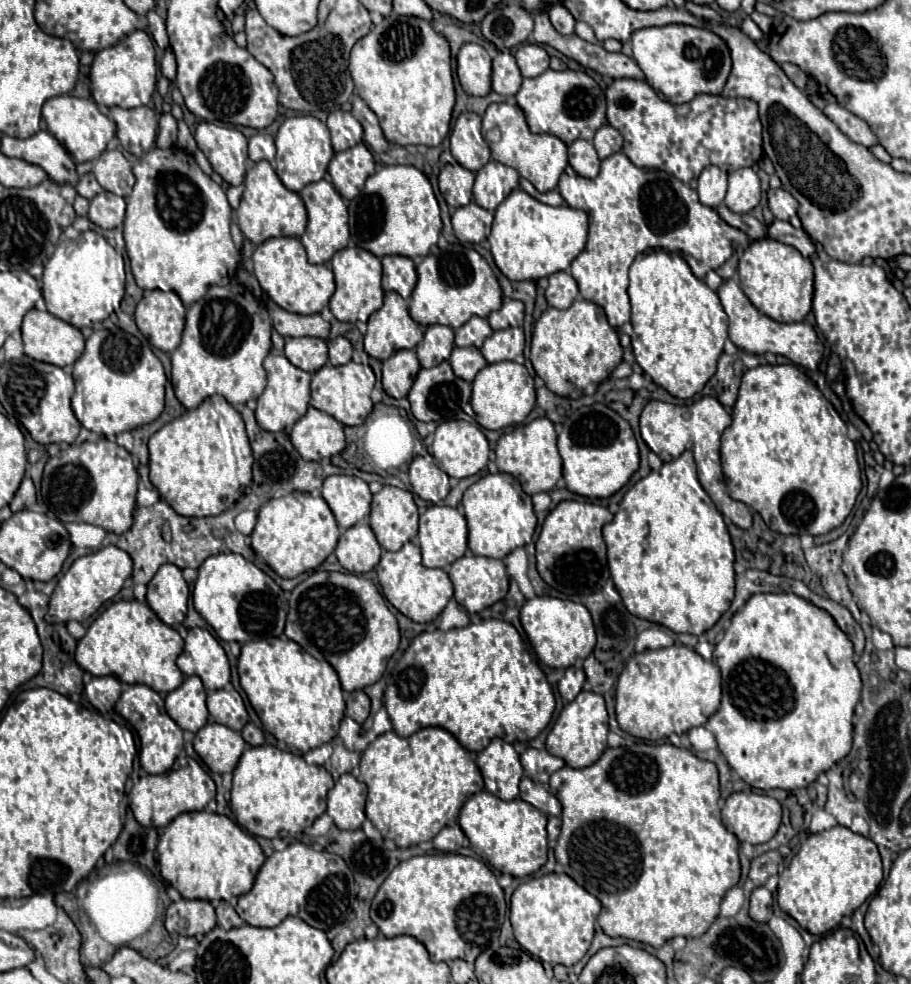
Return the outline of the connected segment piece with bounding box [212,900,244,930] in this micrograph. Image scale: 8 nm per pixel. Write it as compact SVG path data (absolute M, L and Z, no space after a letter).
M214 900L212 904L214 904L216 914L218 914L218 926L230 930L230 928L238 928L238 926L244 924L244 920L236 914L236 910L234 910L228 902L224 902L224 900Z

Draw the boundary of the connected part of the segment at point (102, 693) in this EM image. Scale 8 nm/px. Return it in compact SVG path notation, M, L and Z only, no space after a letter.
M102 676L102 678L92 678L86 684L84 690L86 698L90 700L90 704L106 718L112 718L114 714L114 705L116 700L122 694L122 684L116 676Z

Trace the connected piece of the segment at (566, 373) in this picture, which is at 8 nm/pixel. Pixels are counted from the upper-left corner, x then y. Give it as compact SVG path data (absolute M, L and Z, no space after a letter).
M576 300L570 308L548 308L534 326L530 362L546 388L556 396L592 396L610 372L622 362L624 348L618 332L608 324L600 306L586 300Z

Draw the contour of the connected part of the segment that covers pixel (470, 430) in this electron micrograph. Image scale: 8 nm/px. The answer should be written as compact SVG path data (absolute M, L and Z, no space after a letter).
M448 420L448 422L442 422L434 432L432 454L448 476L460 480L460 478L474 476L482 468L486 468L490 458L490 446L476 423L466 422L466 420Z

